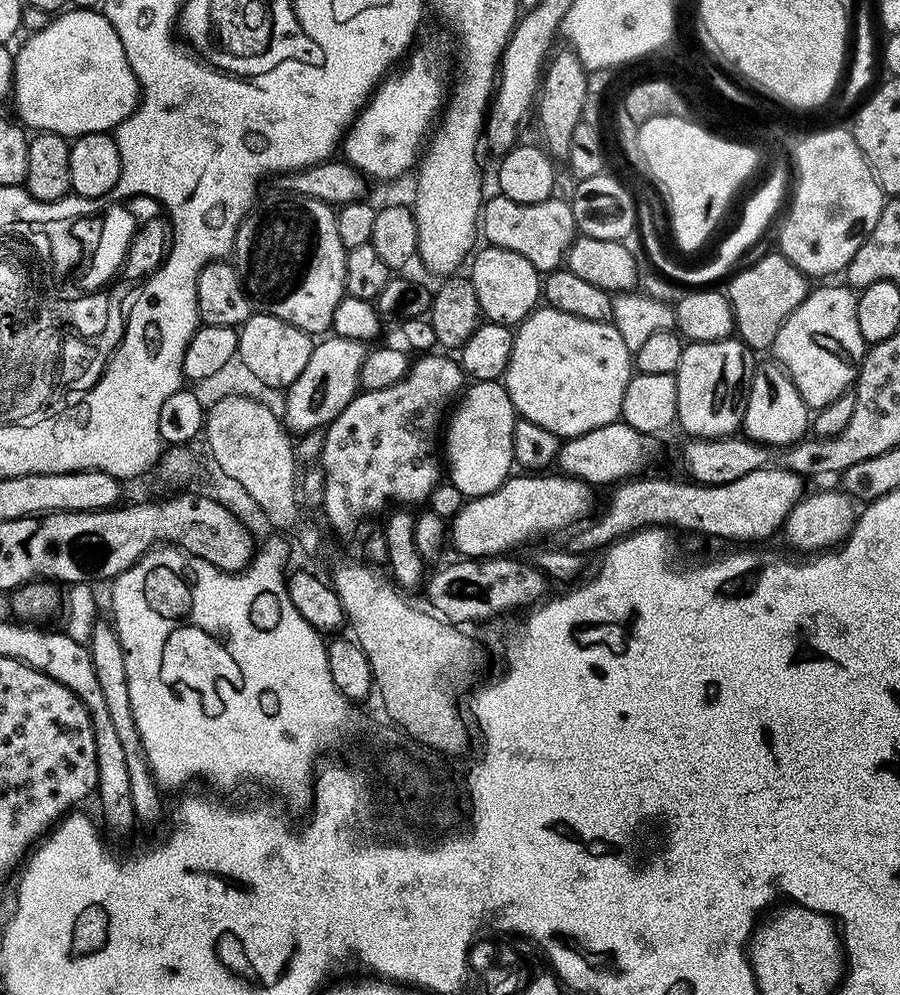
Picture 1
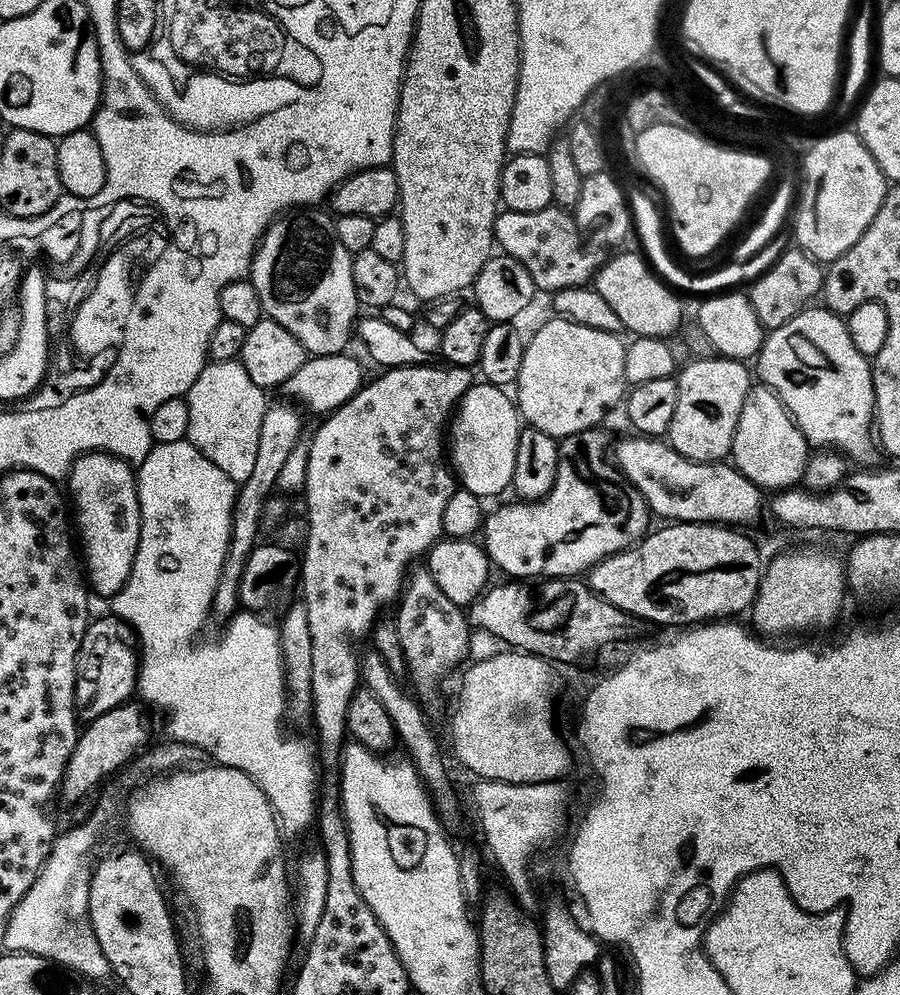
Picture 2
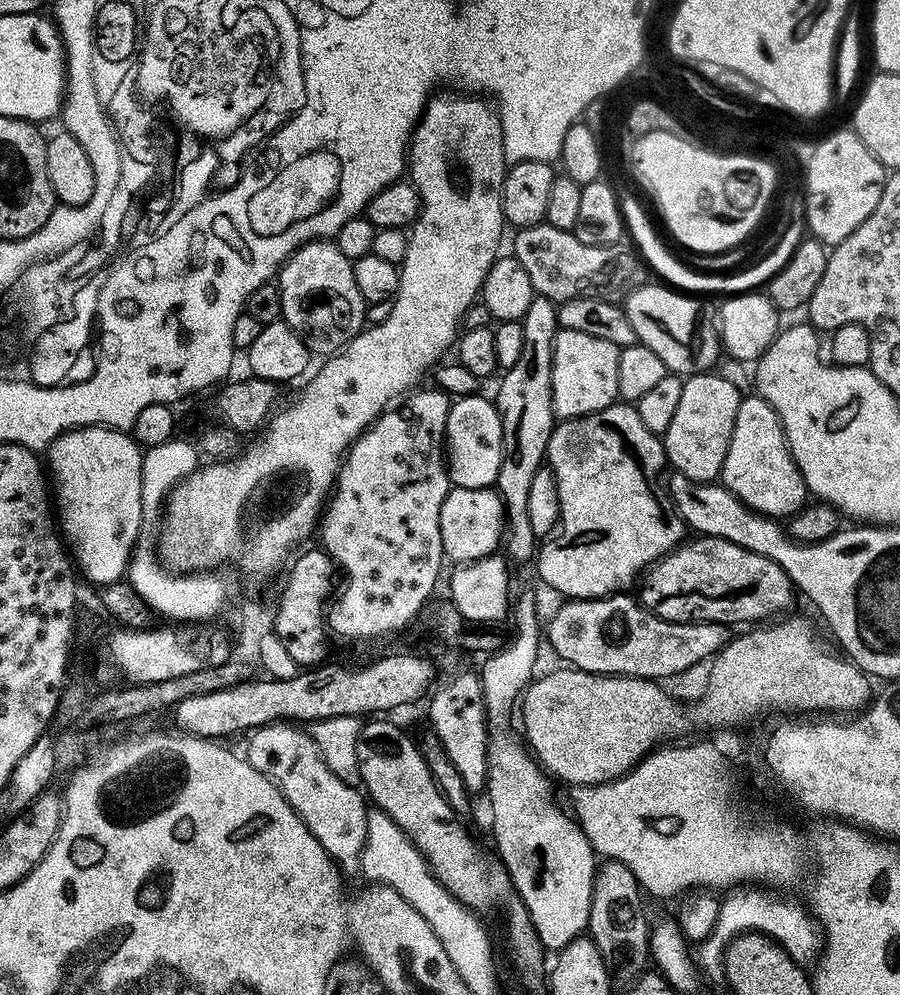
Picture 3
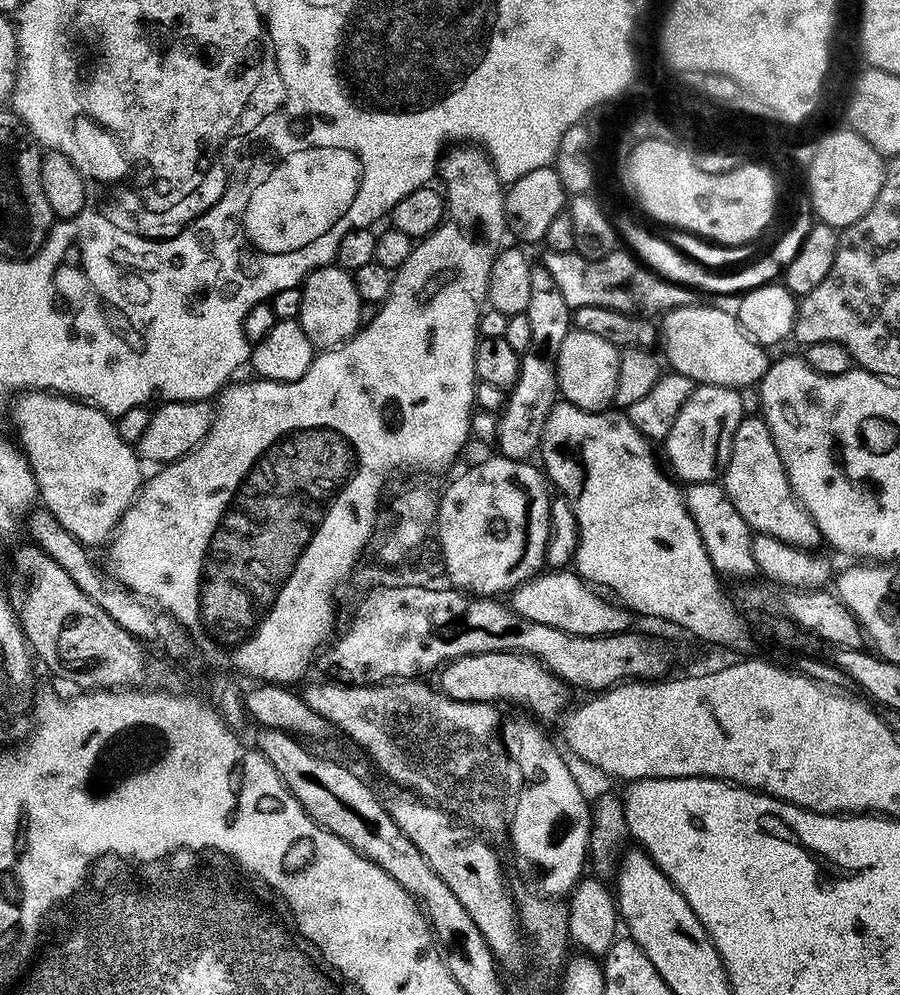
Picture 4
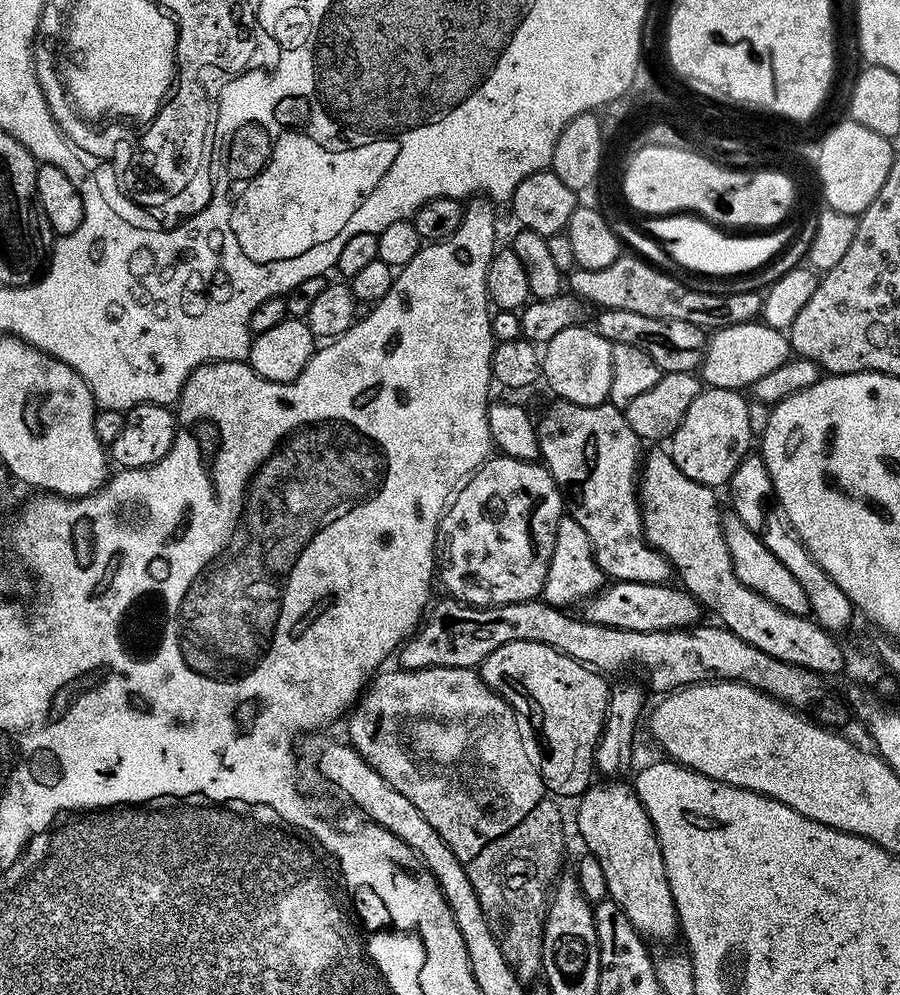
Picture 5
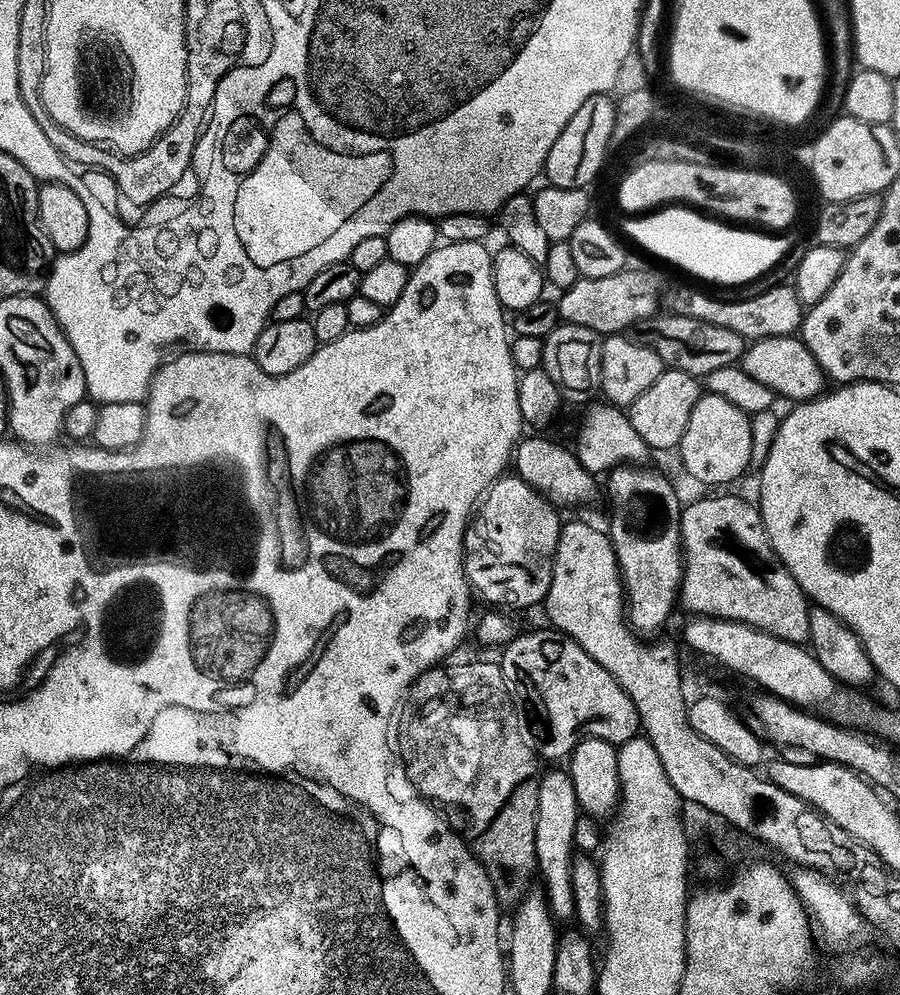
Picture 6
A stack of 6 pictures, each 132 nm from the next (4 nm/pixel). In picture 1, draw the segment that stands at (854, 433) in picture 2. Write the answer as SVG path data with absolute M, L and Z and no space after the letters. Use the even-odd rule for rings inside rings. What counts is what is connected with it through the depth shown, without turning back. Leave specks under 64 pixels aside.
M813 287L802 302L802 306L798 306L798 310L794 310L794 314L790 314L790 318L786 318L786 322L778 330L770 349L771 355L776 355L773 356L775 363L787 372L794 382L798 394L802 394L802 398L812 410L824 408L830 402L834 402L834 398L849 391L855 385L858 366L864 360L866 345L862 338L862 330L858 330L858 322L856 321L858 296L851 287L843 287Z

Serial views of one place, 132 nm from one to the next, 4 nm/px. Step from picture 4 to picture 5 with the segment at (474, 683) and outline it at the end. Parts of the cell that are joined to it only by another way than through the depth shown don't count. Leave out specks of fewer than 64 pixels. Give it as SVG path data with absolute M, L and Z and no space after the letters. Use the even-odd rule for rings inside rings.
M506 642L506 646L498 646L498 650L491 652L479 664L478 673L484 680L485 686L500 693L508 701L508 705L516 711L517 717L523 721L524 749L534 770L538 770L545 789L556 798L583 796L584 791L590 787L590 781L593 779L591 776L594 776L596 743L600 740L604 729L608 709L609 681L604 681L607 679L595 668L580 664L574 658L542 642Z

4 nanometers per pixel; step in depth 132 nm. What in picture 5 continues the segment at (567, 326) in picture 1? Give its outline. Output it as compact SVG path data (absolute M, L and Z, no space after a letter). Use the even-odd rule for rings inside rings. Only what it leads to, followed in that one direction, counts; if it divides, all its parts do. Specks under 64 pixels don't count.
M573 326L566 330L558 330L554 338L542 348L542 376L550 387L556 391L555 395L562 400L569 400L578 406L598 406L608 400L610 394L610 370L612 369L612 343L602 334L596 332L595 327L579 328Z

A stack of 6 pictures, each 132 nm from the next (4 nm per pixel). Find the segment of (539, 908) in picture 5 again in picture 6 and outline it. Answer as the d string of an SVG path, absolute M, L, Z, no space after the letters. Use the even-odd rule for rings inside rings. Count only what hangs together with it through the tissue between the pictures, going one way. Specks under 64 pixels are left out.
M534 778L519 783L514 793L503 804L502 810L475 837L475 857L495 887L496 900L506 908L513 907L521 901L529 889L528 880L536 870L534 826L537 822L538 784L539 781Z

